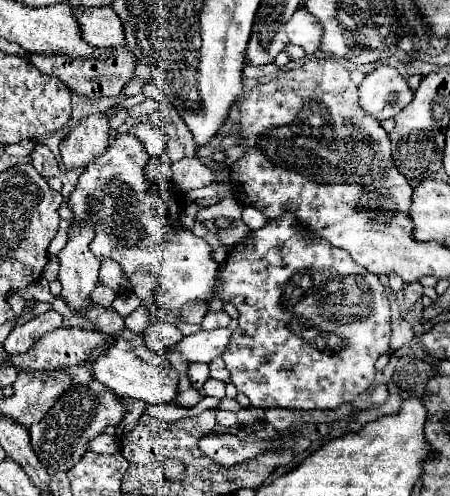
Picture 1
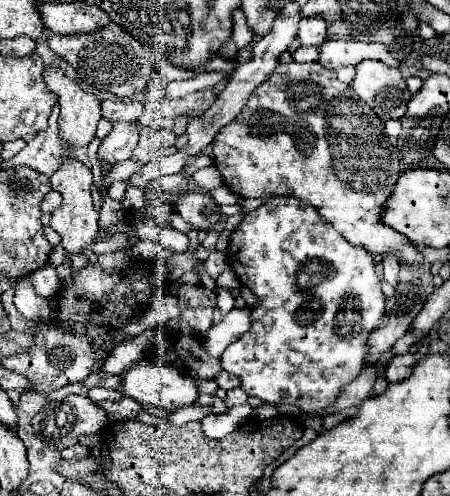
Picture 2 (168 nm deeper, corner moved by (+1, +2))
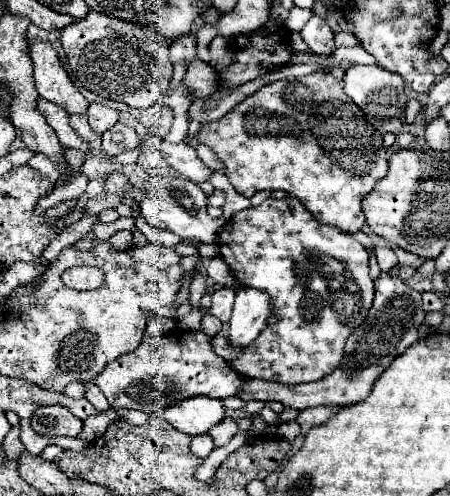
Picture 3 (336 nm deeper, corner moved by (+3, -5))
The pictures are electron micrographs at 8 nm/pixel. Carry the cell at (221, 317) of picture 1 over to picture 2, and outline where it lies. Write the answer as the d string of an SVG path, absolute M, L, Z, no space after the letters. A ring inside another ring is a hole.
M214 288L218 304L216 304L216 312L214 312L214 322L222 320L232 308L234 308L234 296L228 288Z

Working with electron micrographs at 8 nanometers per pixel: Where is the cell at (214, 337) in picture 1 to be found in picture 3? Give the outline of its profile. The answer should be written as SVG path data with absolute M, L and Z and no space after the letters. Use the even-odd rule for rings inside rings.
M240 287L236 291L236 301L230 317L228 345L246 347L252 343L270 317L270 301L266 293L260 293L250 287Z

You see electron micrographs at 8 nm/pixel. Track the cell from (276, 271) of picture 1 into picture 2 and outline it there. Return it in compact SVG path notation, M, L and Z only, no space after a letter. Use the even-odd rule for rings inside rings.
M274 196L270 198L264 206L252 210L246 214L246 218L232 230L230 234L230 244L226 250L226 262L232 266L232 270L236 272L238 280L250 288L258 298L260 298L260 306L252 308L252 328L240 336L236 342L232 342L226 352L222 354L222 368L234 376L238 376L242 380L242 390L248 396L256 396L262 402L268 404L278 404L278 402L286 402L286 404L294 404L298 406L302 412L314 412L314 410L322 410L330 404L336 402L336 396L340 392L342 386L350 384L362 370L364 370L364 354L368 352L368 336L372 330L376 330L380 318L384 316L384 294L380 288L380 280L374 274L374 258L368 250L348 244L348 240L344 240L344 236L340 236L332 224L328 224L314 206L304 204L304 200L296 200L292 196Z

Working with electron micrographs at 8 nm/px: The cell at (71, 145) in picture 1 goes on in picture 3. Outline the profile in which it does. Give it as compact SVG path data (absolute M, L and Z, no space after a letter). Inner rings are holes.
M36 41L30 45L30 53L34 61L34 81L38 95L64 107L70 115L86 115L90 103L68 79L68 73L64 71L52 45Z

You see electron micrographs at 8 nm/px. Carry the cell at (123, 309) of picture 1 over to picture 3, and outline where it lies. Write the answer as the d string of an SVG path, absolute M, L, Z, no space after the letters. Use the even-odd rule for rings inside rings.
M196 395L182 401L176 401L174 405L166 407L162 417L178 431L188 435L202 435L208 433L212 425L224 419L224 407L218 399Z

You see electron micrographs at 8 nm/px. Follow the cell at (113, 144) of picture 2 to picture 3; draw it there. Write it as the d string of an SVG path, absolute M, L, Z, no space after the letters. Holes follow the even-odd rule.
M116 123L110 131L102 135L102 149L108 155L120 155L124 151L132 151L140 145L140 135L122 123Z

